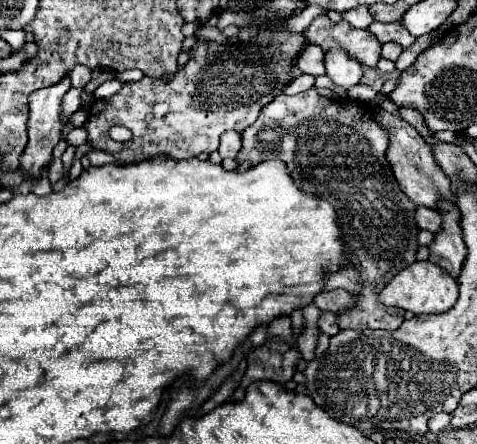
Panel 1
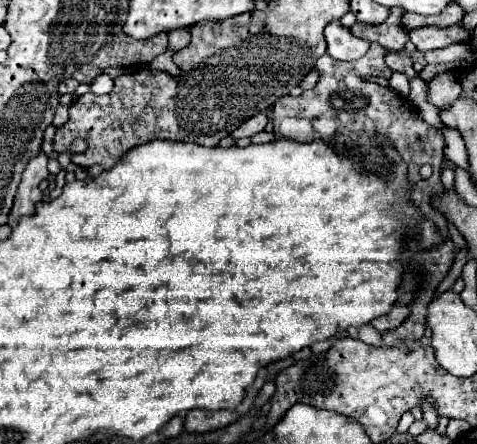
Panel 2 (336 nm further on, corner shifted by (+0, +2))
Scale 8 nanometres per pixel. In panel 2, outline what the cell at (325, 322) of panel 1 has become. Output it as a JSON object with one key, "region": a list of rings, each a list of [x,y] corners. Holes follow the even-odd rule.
{"region":[[[363,325],[363,327],[349,327],[347,329],[349,337],[355,337],[355,339],[361,339],[369,345],[381,345],[381,335],[379,331],[375,331],[371,325]]]}

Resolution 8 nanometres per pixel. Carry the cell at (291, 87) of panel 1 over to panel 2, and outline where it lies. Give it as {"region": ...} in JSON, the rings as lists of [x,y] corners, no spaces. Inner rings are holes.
{"region":[[[387,53],[385,55],[385,65],[391,71],[399,71],[399,73],[407,75],[407,79],[413,79],[417,75],[415,69],[413,69],[413,63],[409,59],[409,55],[405,55],[405,53]]]}

